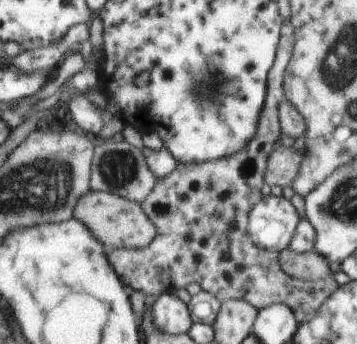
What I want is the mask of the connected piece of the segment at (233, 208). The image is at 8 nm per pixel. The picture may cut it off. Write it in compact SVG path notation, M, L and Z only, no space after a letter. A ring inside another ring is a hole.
M282 19L281 27L282 46L277 46L278 62L274 62L274 70L270 70L270 90L266 90L266 110L262 110L262 118L258 118L258 134L254 134L254 138L250 138L250 142L246 142L246 146L234 152L232 156L217 158L210 162L179 163L178 168L172 174L166 178L159 178L156 188L142 203L146 214L157 226L157 238L146 248L133 251L118 249L109 254L110 262L113 263L130 291L144 292L148 296L160 296L197 282L202 291L214 296L218 302L243 298L258 309L280 303L292 311L297 323L303 323L317 314L317 310L321 308L325 300L338 288L332 276L318 281L303 281L291 277L281 269L281 266L278 266L277 252L268 252L268 249L258 248L252 244L247 234L248 211L260 201L264 166L268 164L274 140L278 140L280 136L278 120L276 120L276 106L278 102L285 99L285 70L292 59L294 40L292 20Z

